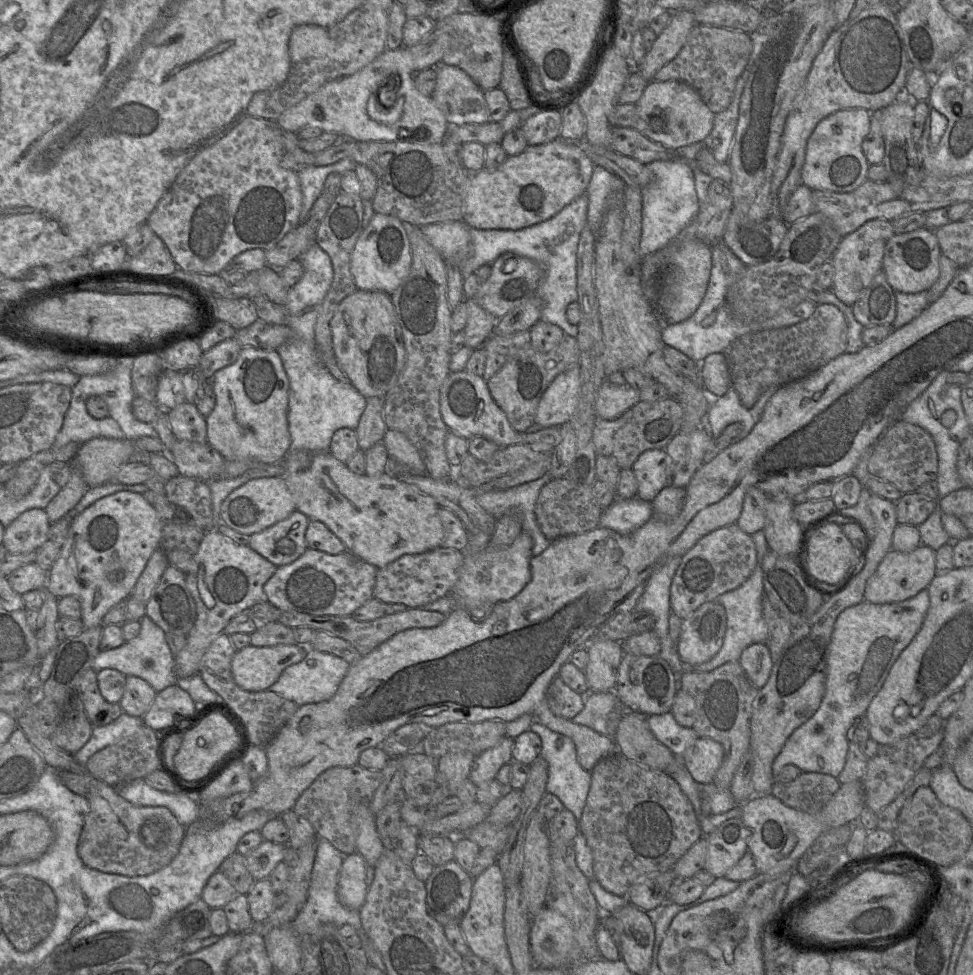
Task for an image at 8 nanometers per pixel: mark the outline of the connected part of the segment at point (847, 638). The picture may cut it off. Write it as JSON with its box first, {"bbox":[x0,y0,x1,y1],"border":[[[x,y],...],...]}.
{"bbox":[772,589,929,780],"border":[[[923,589],[914,597],[898,603],[873,604],[863,600],[841,612],[834,624],[827,647],[825,694],[815,714],[789,736],[775,758],[772,765],[775,780],[783,767],[788,764],[797,766],[802,772],[818,772],[835,778],[840,775],[846,764],[849,750],[850,727],[858,718],[865,715],[872,699],[883,686],[894,662],[921,628],[929,604],[928,590]]]}

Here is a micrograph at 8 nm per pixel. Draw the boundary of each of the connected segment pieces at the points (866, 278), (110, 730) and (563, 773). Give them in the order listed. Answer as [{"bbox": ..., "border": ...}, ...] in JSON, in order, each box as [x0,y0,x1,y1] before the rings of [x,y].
[{"bbox":[830,219,894,306],"border":[[[873,219],[841,239],[830,260],[834,267],[831,290],[840,301],[852,306],[869,287],[876,274],[882,271],[886,243],[894,234],[891,221]]]},{"bbox":[72,712,144,766],"border":[[[123,712],[111,723],[93,727],[89,740],[72,755],[81,766],[86,766],[88,759],[93,754],[134,734],[143,725],[144,722],[141,717],[131,716]]]},{"bbox":[529,722,591,839],"border":[[[533,722],[529,730],[540,737],[540,757],[548,764],[546,792],[555,795],[562,802],[564,807],[573,813],[577,823],[577,835],[575,839],[578,839],[579,820],[581,819],[590,789],[591,773],[584,770],[579,764],[575,744],[571,738],[554,732],[537,722]]]}]

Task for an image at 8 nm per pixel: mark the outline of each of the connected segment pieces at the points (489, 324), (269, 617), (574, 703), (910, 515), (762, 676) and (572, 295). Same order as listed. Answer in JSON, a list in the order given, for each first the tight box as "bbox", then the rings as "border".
[{"bbox":[464,299,497,350],"border":[[[466,299],[468,319],[464,345],[476,350],[493,334],[497,319],[475,299]]]},{"bbox":[224,600,281,635],"border":[[[262,600],[231,618],[224,633],[227,635],[247,633],[250,635],[270,622],[277,622],[280,614],[281,609],[267,600]]]},{"bbox":[547,676,585,720],"border":[[[557,676],[547,689],[547,702],[556,716],[572,720],[583,710],[585,697],[573,691]]]},{"bbox":[896,491,937,527],"border":[[[916,491],[902,494],[896,502],[897,523],[918,527],[937,507],[937,501],[927,499]]]},{"bbox":[739,643,773,689],"border":[[[756,643],[745,648],[739,663],[756,688],[760,689],[767,683],[773,668],[773,660],[767,644]]]},{"bbox":[461,194,588,337],"border":[[[583,194],[565,206],[552,218],[519,230],[469,228],[472,255],[461,265],[463,279],[486,264],[492,264],[500,255],[513,253],[540,263],[546,271],[545,279],[536,292],[542,300],[540,320],[559,326],[567,335],[576,337],[578,325],[569,323],[567,306],[577,301],[577,252],[580,234],[588,221],[588,198]]]}]

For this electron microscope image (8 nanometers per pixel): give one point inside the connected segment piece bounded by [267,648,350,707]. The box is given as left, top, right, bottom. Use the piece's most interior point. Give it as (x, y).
(315, 679)

